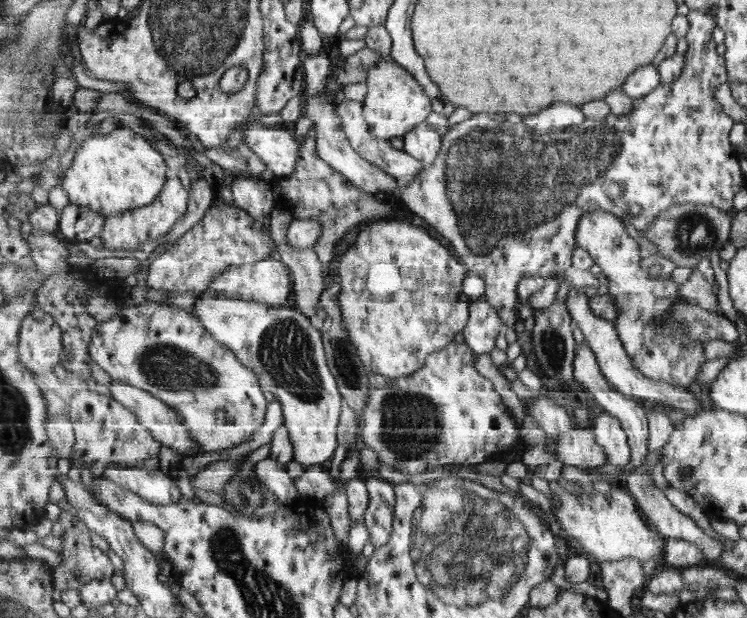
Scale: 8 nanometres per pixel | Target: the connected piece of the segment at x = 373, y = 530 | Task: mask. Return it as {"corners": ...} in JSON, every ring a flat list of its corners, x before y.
{"corners":[[365,477,367,490,369,491,369,506,367,507,364,521,366,522,369,533,371,533,370,542,379,548,384,544,387,544,391,540,391,534,393,534,394,523,394,508,396,505,396,492,394,489,394,482,384,480,380,477]]}

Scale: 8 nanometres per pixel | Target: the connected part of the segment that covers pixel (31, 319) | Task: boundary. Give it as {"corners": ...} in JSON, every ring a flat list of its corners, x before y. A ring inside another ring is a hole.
{"corners":[[40,307,23,321,18,348,20,360,35,374,49,374,64,354,63,330]]}

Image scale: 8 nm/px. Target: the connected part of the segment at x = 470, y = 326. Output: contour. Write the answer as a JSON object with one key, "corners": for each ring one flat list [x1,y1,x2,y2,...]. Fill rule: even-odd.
{"corners":[[472,302,471,318,462,333,467,343,477,355,495,350,498,338,505,331,506,322,499,316,495,306,487,302]]}

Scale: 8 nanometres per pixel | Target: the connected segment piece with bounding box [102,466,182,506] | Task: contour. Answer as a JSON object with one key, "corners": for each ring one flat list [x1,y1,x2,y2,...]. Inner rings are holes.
{"corners":[[109,466,102,476,155,505,165,506,182,498,175,483,161,470,151,472,150,469]]}

